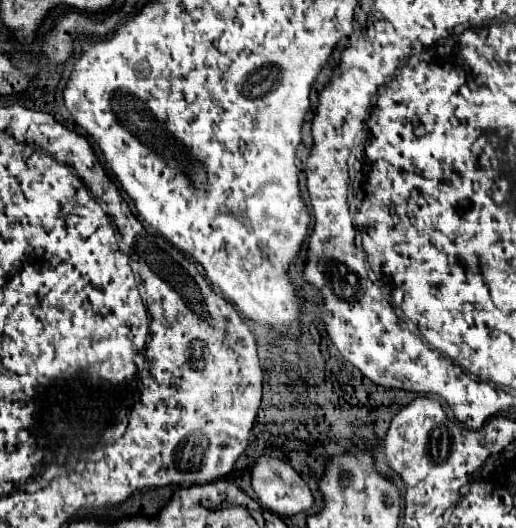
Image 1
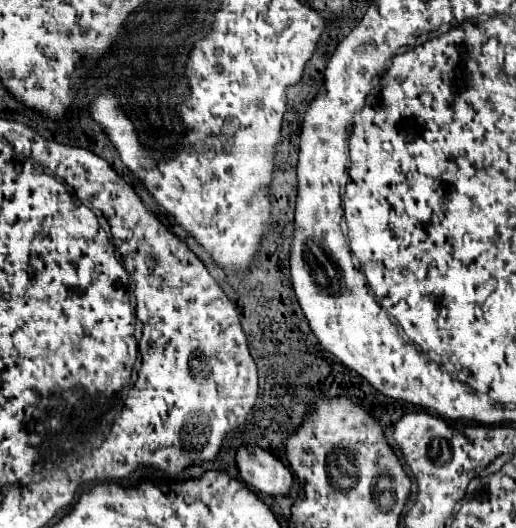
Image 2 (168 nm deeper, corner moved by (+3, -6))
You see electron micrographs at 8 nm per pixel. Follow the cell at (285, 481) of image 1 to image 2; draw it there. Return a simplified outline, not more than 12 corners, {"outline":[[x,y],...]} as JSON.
{"outline":[[259,446],[237,450],[247,486],[271,496],[287,494],[291,470]]}

